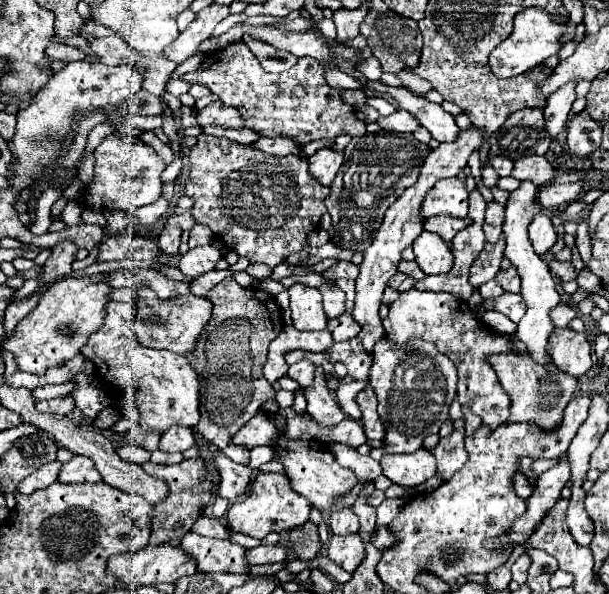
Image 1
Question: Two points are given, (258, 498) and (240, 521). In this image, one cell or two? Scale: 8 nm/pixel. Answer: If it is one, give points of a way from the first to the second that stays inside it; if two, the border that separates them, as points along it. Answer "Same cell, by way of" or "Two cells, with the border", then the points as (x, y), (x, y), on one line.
Same cell, by way of (245, 508)

